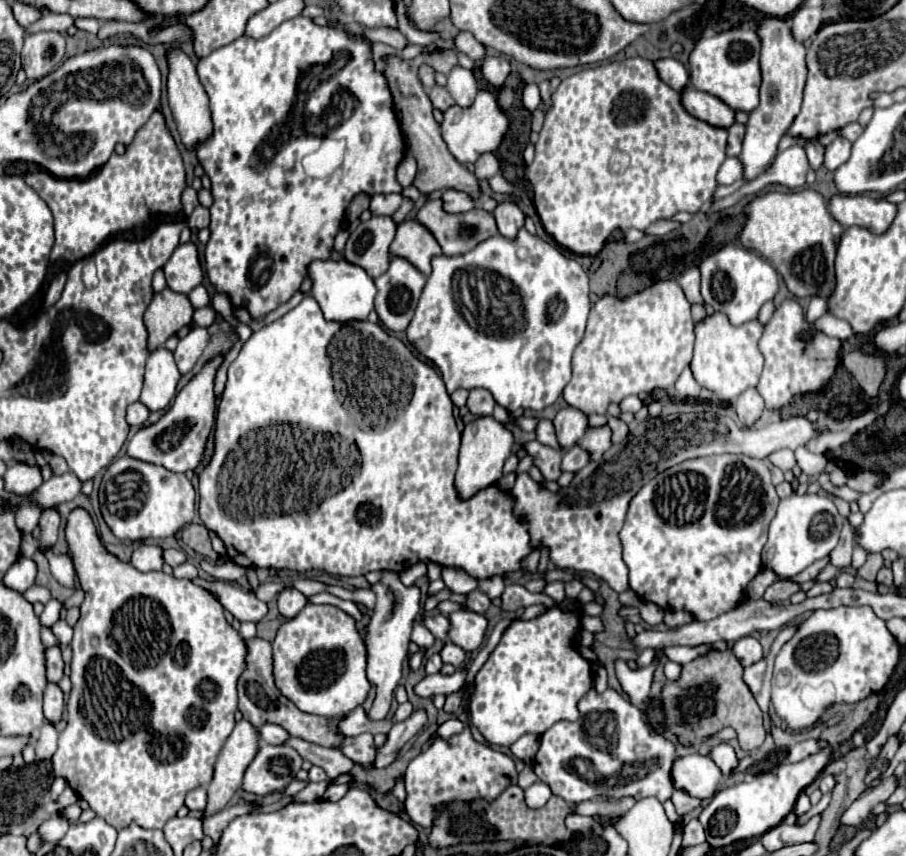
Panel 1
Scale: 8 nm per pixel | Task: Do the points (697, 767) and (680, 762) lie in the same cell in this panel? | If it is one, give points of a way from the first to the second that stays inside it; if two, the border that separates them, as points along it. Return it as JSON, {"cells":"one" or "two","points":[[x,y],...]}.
{"cells":"one","points":[[688,765]]}

